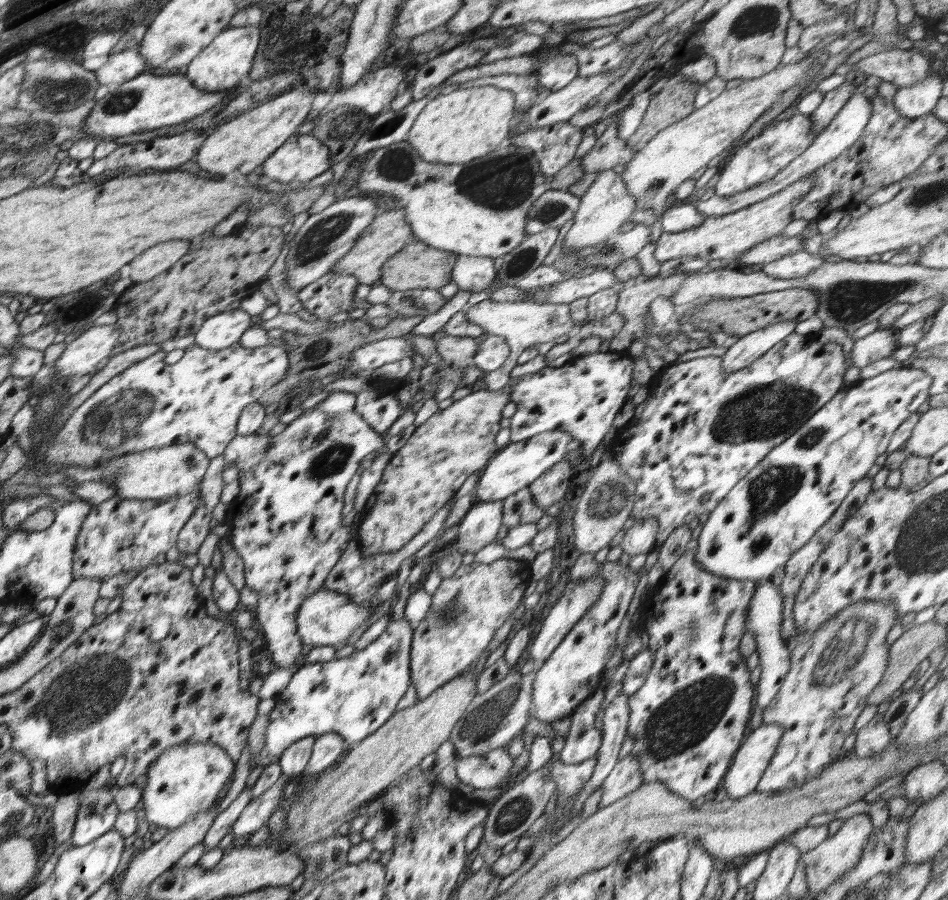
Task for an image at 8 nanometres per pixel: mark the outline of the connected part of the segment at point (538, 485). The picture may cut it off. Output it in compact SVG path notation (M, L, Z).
M561 460L527 486L538 507L548 509L563 500L572 476L570 469L570 463Z

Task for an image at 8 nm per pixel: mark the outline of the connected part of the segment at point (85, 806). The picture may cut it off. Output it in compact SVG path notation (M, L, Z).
M106 784L101 788L96 788L96 790L90 790L89 792L80 789L80 792L82 794L80 795L79 807L77 808L76 820L71 834L73 847L93 843L97 839L100 839L105 832L114 830L117 816L121 814L120 808L116 803L115 788L110 787L110 785Z

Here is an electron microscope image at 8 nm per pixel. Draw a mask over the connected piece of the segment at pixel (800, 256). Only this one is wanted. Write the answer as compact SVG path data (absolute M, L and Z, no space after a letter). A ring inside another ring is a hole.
M807 251L788 254L780 260L761 266L761 272L767 276L780 280L801 279L820 268L824 264L820 256L809 254Z

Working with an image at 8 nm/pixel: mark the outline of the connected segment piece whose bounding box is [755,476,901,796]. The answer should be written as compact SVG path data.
M872 477L859 480L838 512L834 512L834 516L826 520L814 538L786 562L788 568L784 568L784 576L778 587L783 596L781 637L790 651L790 670L768 708L764 708L763 722L763 725L782 725L784 734L755 789L761 796L785 793L803 786L836 762L844 741L853 734L856 719L866 707L868 695L881 681L888 666L889 644L886 643L886 635L901 620L890 603L862 601L851 604L811 635L799 633L793 617L795 596L810 566L872 491Z

